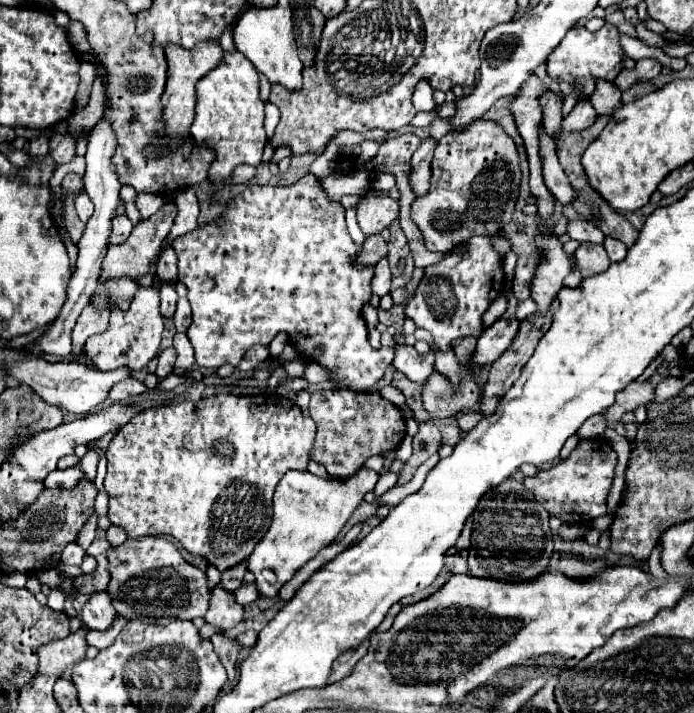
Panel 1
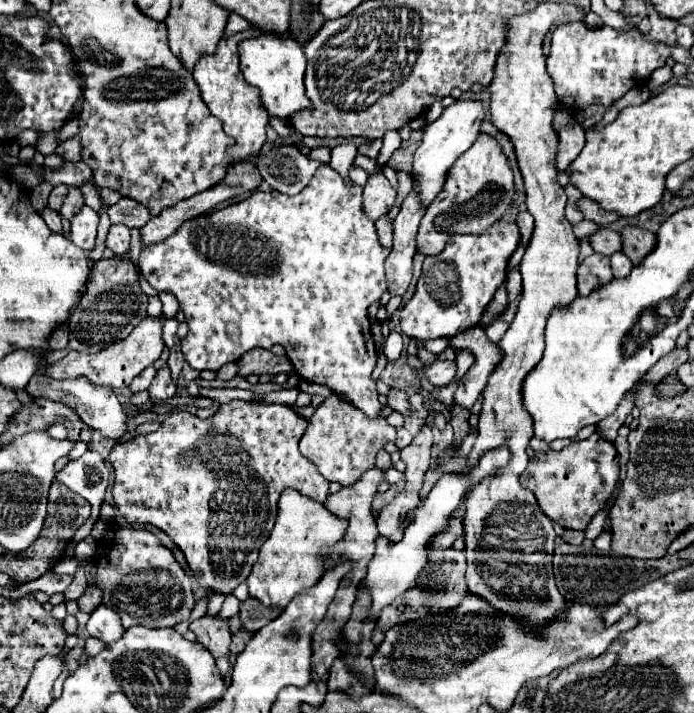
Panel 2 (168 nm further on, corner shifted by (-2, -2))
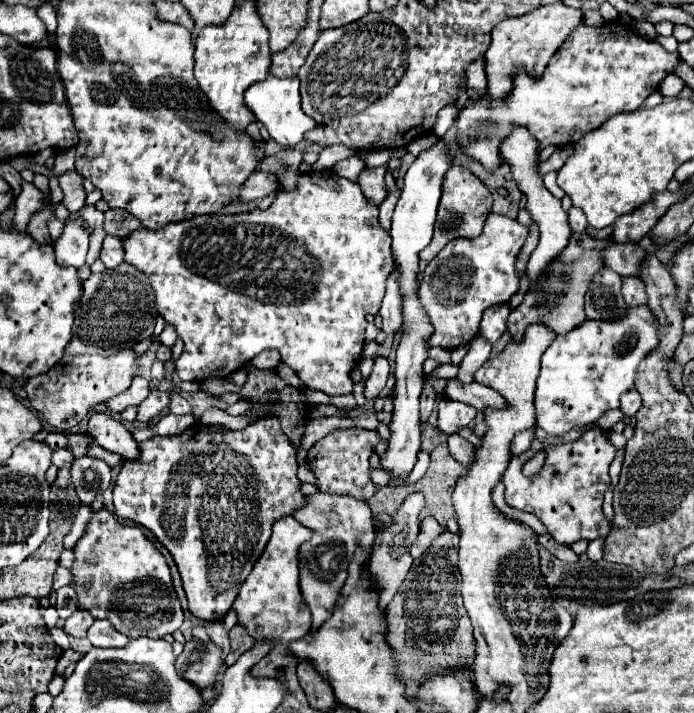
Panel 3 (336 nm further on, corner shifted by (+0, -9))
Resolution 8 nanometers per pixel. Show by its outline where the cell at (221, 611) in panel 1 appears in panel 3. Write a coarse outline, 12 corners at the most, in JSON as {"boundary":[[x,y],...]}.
{"boundary":[[213,642],[185,644],[177,674],[199,690],[215,684],[223,652]]}

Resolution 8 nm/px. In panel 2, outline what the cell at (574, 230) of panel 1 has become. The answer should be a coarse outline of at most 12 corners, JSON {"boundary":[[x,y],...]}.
{"boundary":[[601,227],[589,243],[601,255],[621,249],[621,237]]}

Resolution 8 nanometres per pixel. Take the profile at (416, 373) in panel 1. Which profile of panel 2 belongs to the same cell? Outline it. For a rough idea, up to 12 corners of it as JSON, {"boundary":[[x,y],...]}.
{"boundary":[[439,361],[415,369],[415,377],[425,377],[443,387],[453,381],[455,361]]}

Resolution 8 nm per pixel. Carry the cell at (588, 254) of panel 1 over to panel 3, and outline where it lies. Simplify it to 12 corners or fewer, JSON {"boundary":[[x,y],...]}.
{"boundary":[[595,274],[585,296],[587,320],[617,322],[627,314],[623,278]]}

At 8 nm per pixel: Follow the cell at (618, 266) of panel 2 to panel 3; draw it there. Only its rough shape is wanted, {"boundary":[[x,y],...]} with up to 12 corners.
{"boundary":[[623,278],[627,306],[645,306],[643,282]]}

